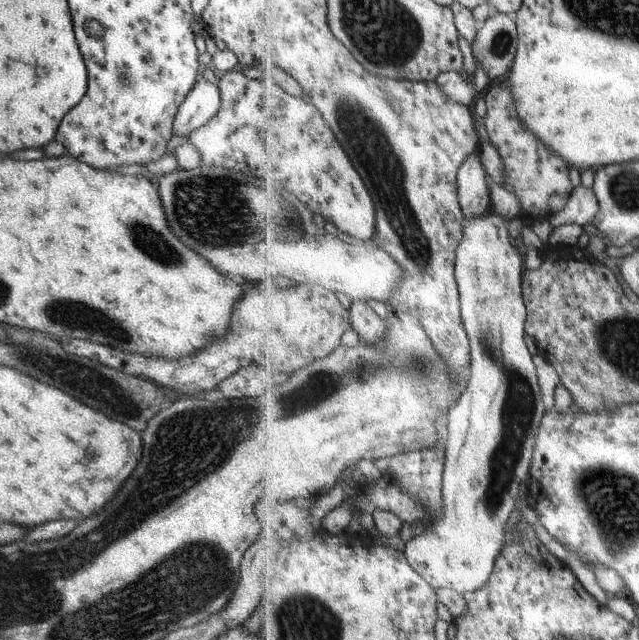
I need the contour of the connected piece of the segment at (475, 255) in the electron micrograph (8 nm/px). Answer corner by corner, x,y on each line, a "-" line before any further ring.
494,210
480,218
465,218
465,221
466,236
458,249
456,280
462,318
470,337
472,374
460,400
448,413
441,515
428,532
405,543
404,551
410,564
435,589
445,587
463,595
480,590
489,581
495,558
509,538
505,531
510,529
516,518
519,487
529,477
539,430
546,414
538,366
525,343
528,309
522,286
524,259
517,251
518,244
507,229
506,217

